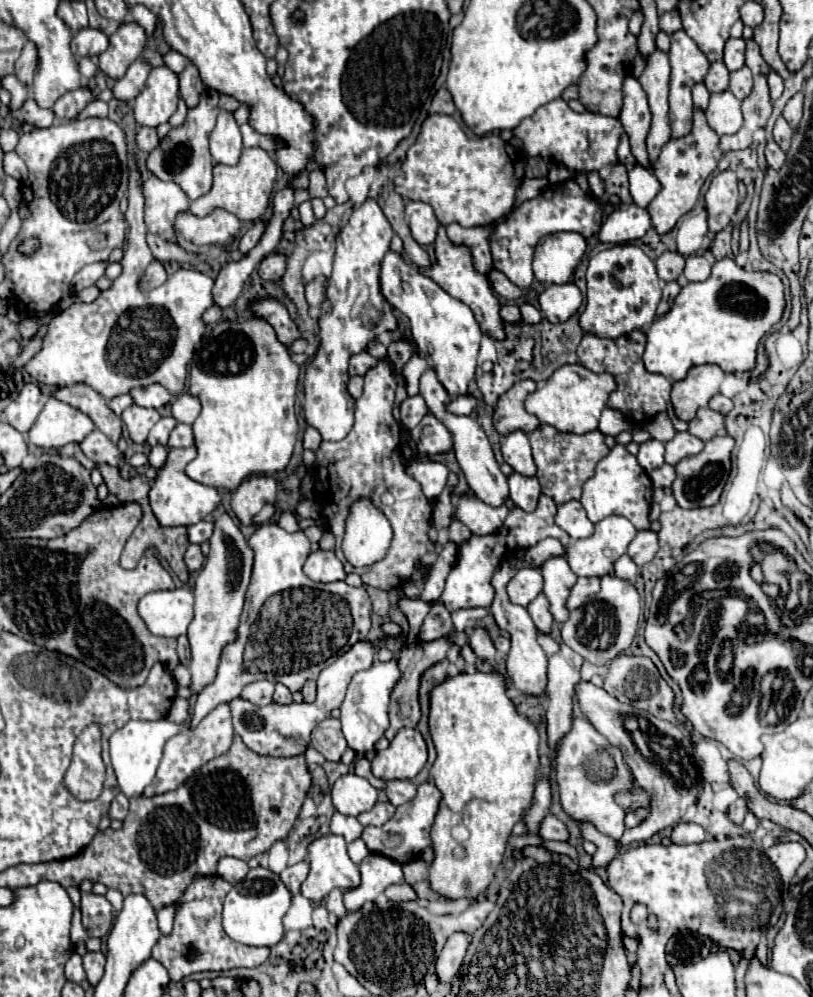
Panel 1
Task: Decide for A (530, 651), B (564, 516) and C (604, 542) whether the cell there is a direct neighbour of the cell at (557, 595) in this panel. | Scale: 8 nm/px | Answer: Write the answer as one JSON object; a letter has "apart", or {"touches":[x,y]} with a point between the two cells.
{"A":"apart","B":"apart","C":{"touches":[570,566]}}

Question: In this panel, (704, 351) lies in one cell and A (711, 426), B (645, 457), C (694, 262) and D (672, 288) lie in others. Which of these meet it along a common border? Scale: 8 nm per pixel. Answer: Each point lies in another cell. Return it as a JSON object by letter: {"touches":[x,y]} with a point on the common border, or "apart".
{"A":"apart","B":"apart","C":{"touches":[702,280]},"D":{"touches":[671,305]}}

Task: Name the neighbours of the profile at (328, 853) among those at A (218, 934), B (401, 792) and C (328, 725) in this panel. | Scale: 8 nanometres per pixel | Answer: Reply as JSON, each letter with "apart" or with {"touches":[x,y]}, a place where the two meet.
{"A":"apart","B":"apart","C":"apart"}

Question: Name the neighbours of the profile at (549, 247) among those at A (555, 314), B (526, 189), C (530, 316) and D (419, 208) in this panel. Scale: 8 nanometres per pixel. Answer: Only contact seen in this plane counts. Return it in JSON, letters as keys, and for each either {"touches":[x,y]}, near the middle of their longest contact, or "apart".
{"A":{"touches":[557,283]},"B":"apart","C":"apart","D":"apart"}

